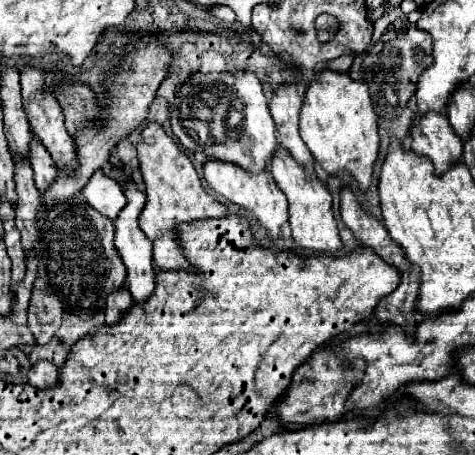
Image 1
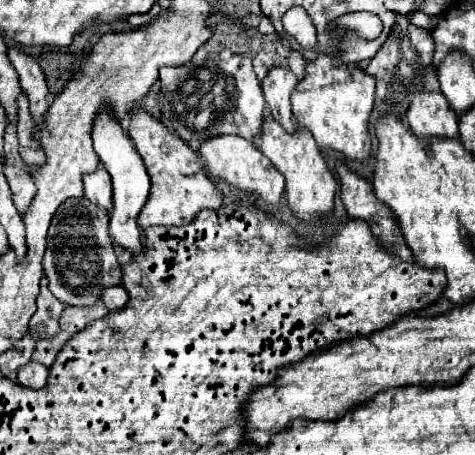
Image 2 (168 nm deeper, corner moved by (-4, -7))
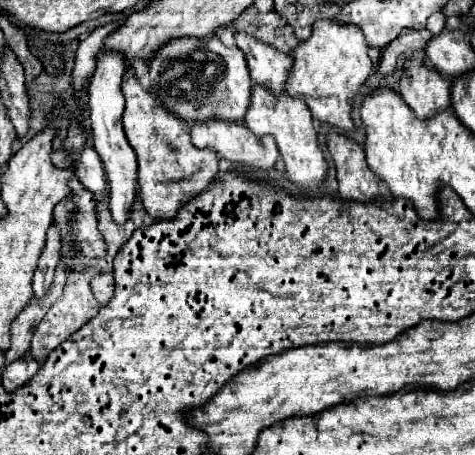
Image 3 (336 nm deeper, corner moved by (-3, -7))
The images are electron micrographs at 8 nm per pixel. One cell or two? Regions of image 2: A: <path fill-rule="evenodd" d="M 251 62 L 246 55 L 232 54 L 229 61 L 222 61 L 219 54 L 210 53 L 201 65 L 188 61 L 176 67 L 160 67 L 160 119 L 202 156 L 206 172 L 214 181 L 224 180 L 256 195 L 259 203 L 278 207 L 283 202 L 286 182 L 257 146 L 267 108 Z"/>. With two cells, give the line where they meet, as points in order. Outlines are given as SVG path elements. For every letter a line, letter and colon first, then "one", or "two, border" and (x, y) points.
A: two, border (256, 145), (236, 134), (223, 133), (204, 139), (197, 150)

